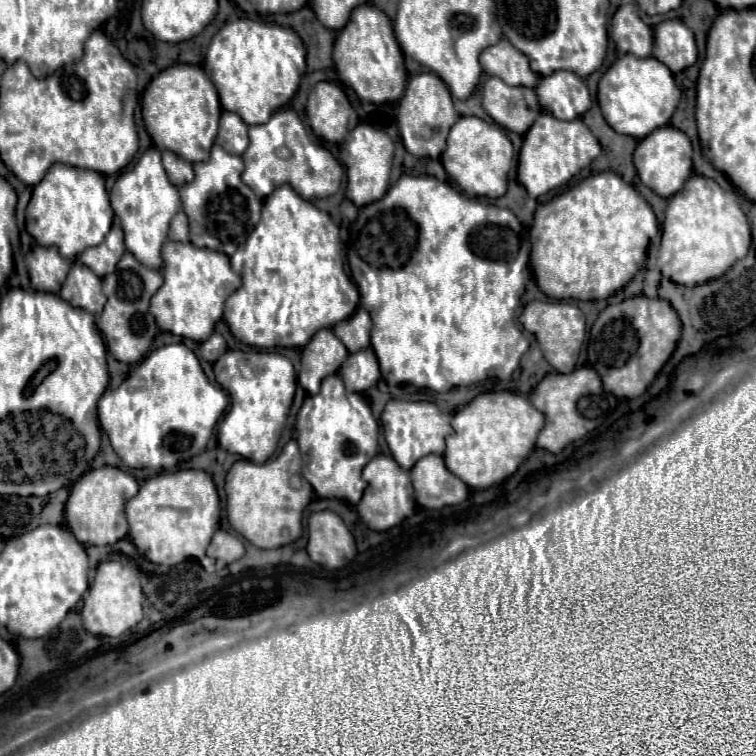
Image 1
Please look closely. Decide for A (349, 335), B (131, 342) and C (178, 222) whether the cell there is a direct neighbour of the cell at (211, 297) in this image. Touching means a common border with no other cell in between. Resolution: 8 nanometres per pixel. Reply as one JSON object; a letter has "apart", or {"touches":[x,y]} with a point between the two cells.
{"A":"apart","B":{"touches":[150,300]},"C":{"touches":[179,241]}}

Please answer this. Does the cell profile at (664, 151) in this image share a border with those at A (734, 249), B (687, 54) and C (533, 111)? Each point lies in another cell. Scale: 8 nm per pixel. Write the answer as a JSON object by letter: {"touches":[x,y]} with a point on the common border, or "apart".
{"A":{"touches":[683,186]},"B":"apart","C":"apart"}

